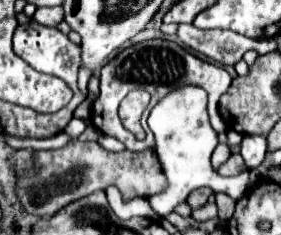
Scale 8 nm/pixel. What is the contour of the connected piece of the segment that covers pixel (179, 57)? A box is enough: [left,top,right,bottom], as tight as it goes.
[90,40,232,152]

